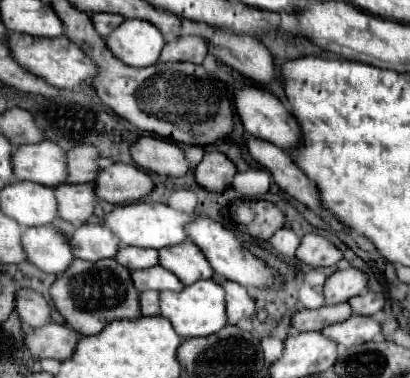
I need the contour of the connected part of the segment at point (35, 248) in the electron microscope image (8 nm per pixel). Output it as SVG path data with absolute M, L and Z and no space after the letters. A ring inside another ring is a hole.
M54 227L26 229L22 235L22 247L28 261L46 273L62 275L74 261L68 239L54 231Z

